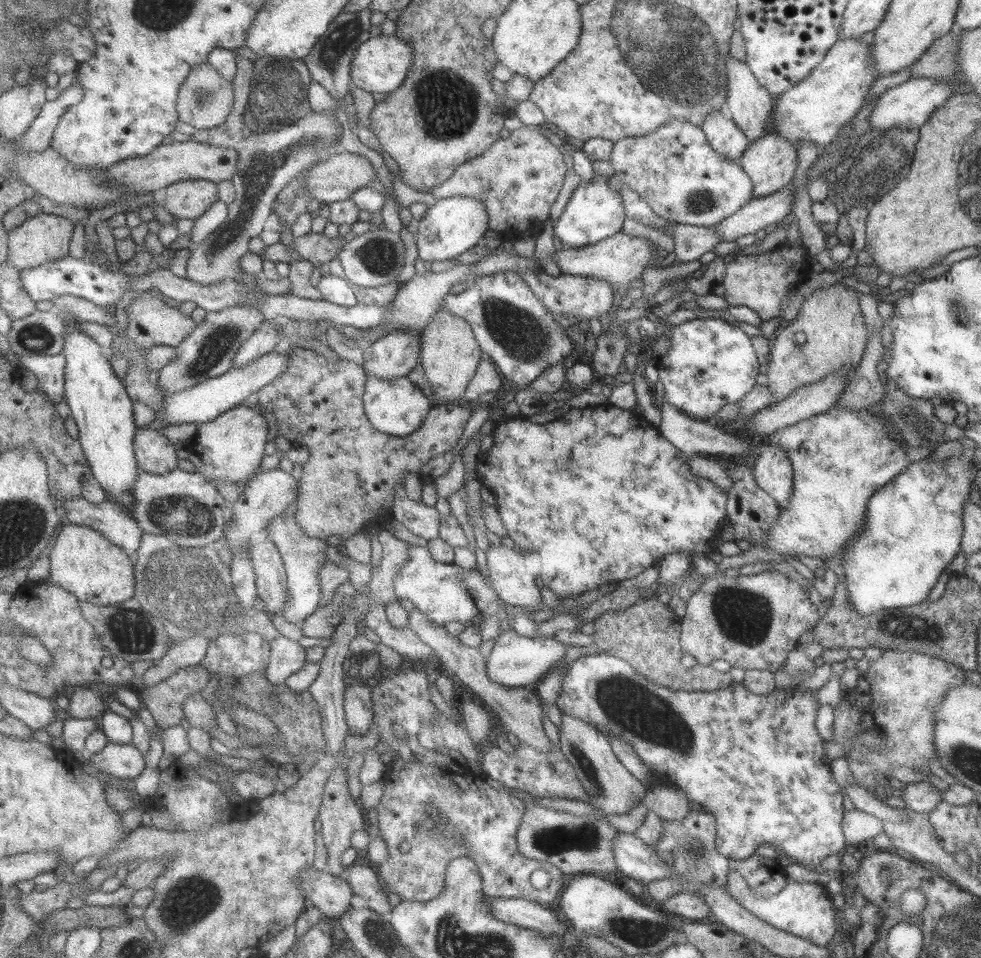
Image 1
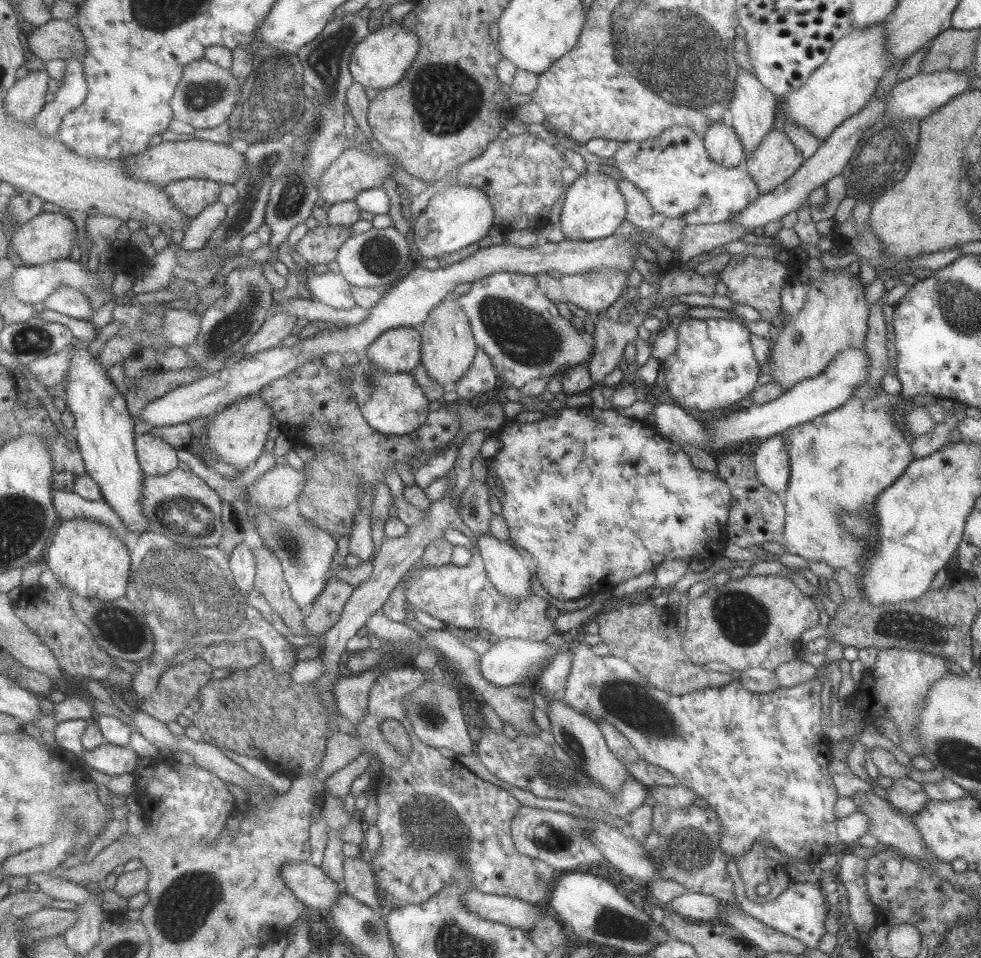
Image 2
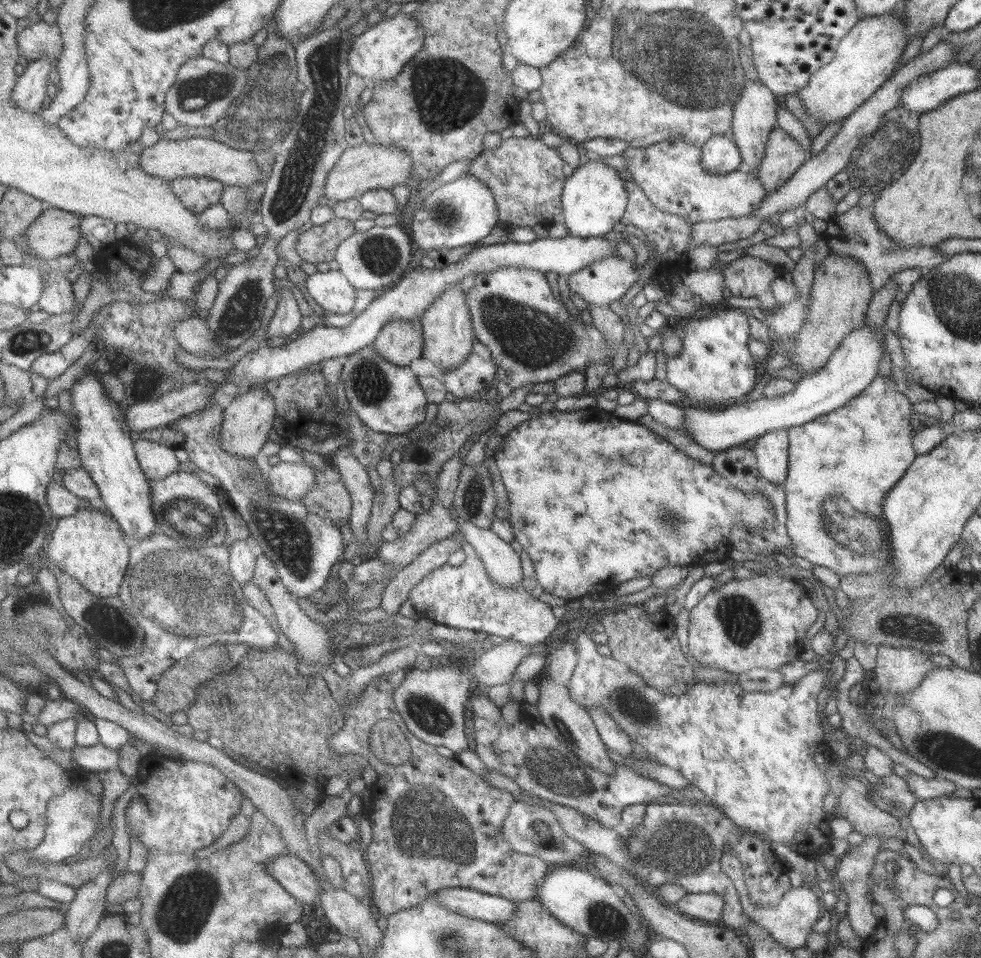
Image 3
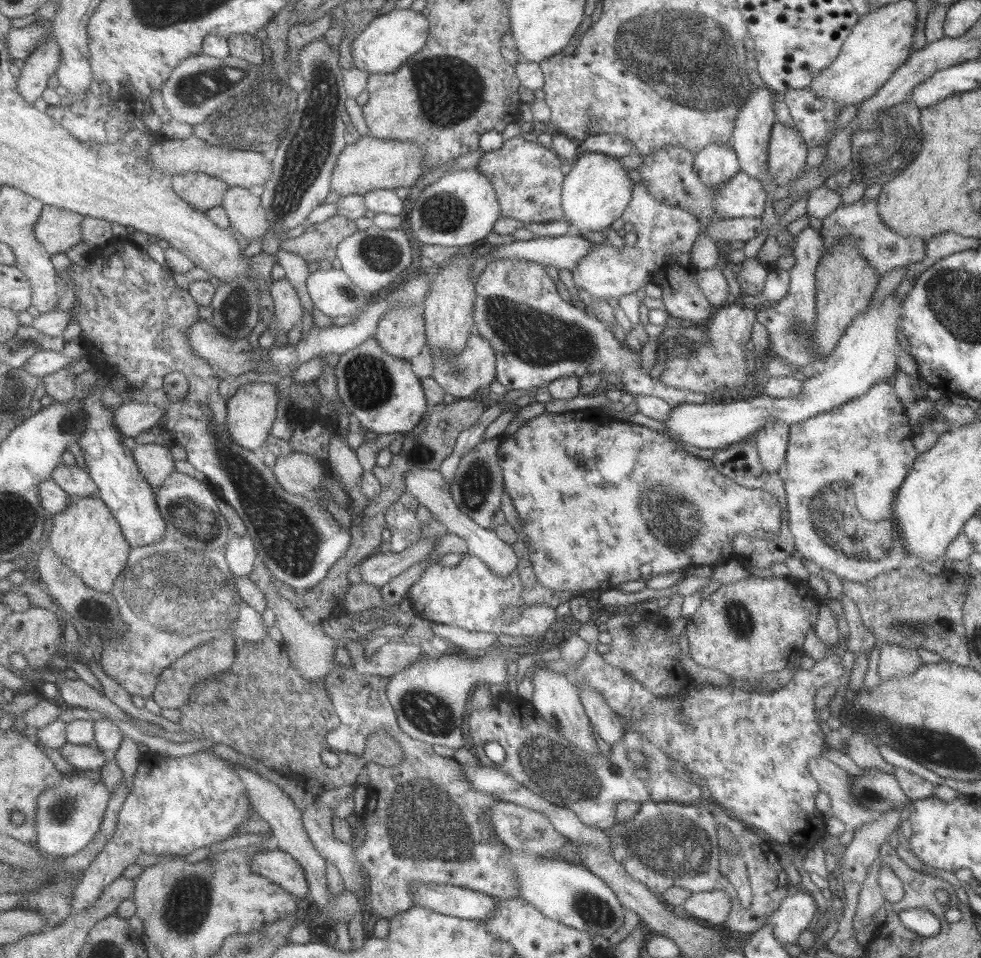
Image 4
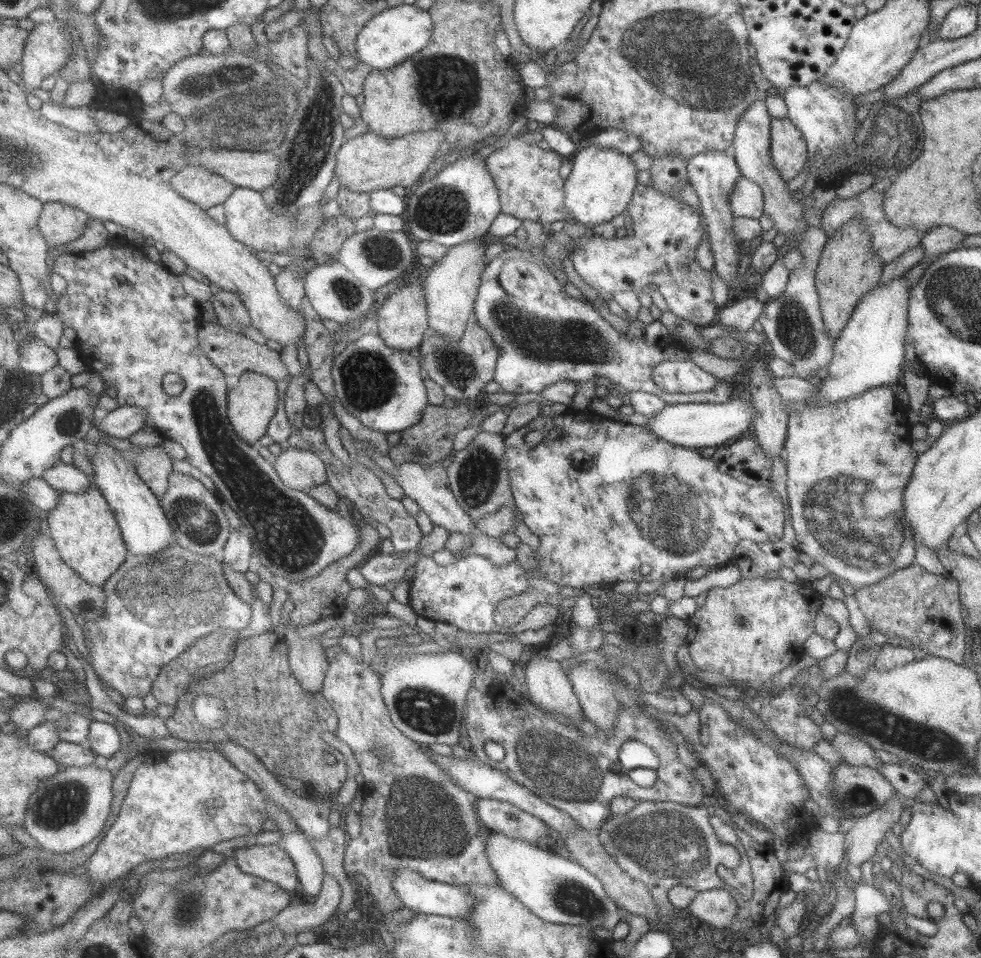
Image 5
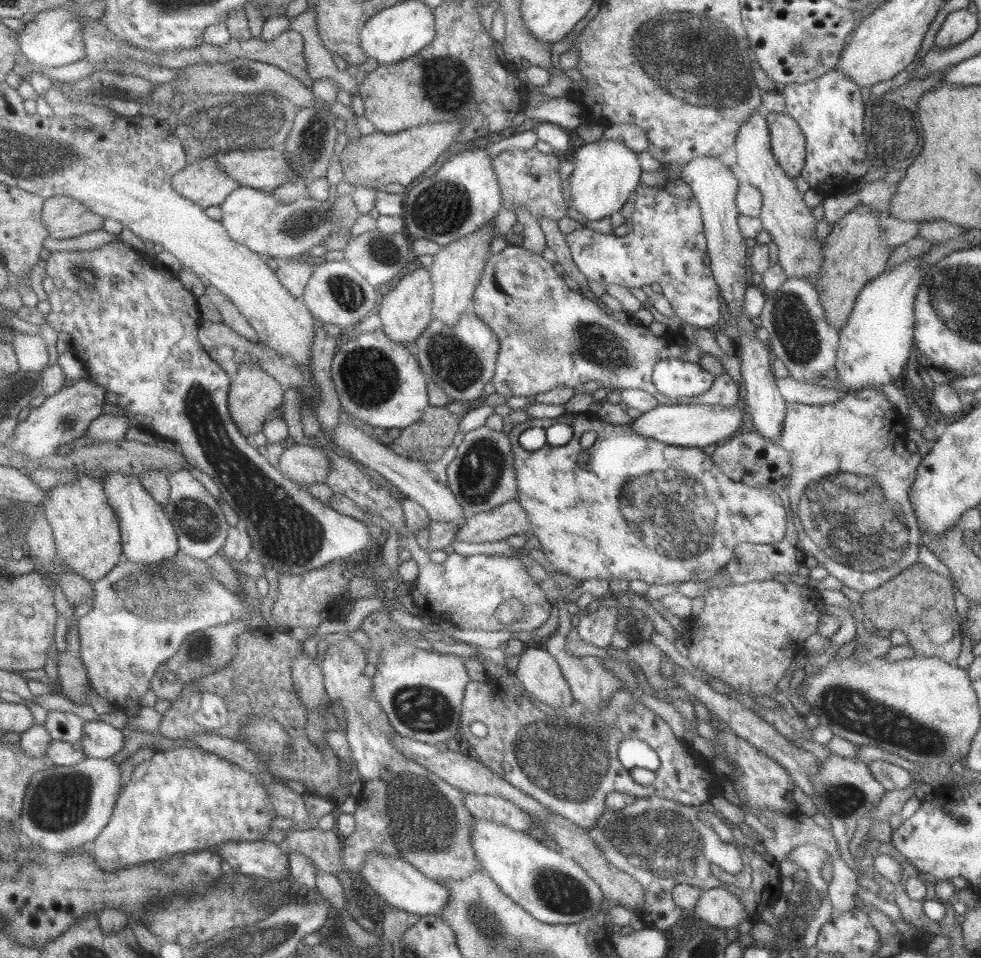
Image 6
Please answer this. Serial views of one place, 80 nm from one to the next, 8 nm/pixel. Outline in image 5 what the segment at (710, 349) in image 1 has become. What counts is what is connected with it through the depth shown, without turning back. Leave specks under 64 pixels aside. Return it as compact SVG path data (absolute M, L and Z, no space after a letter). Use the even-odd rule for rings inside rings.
M756 298L732 300L727 306L718 309L716 323L727 328L734 328L738 335L744 333L757 321L764 303ZM688 358L681 361L663 361L652 370L650 377L667 394L705 392L721 381L693 365Z

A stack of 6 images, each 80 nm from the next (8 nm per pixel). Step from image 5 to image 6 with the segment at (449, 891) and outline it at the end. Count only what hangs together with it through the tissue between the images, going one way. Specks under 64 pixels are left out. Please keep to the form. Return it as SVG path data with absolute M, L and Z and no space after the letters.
M375 849L366 858L360 872L370 888L395 908L418 915L435 915L446 905L448 894L442 883L427 878L422 871L402 858L386 855Z

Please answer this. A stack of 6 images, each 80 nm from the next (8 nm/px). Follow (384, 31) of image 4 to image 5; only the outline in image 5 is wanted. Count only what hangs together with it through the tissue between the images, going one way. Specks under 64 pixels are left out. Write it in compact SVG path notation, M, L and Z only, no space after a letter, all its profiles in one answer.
M401 3L377 14L359 34L357 44L358 60L372 69L394 69L427 46L434 29L433 20L427 10L415 4Z

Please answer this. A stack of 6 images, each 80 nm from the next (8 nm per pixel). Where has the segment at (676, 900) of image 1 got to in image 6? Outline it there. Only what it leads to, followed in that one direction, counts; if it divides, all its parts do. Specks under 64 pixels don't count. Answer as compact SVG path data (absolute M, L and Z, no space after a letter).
M724 886L703 889L693 908L707 925L735 932L744 926L746 912L743 903Z

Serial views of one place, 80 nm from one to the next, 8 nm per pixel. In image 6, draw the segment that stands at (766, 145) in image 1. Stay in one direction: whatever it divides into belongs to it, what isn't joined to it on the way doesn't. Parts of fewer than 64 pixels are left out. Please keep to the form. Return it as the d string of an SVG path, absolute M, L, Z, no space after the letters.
M764 112L764 119L768 124L768 133L770 136L770 150L777 162L777 166L783 169L783 172L789 178L795 178L801 173L805 159L806 142L799 128L799 125L789 116L783 112Z

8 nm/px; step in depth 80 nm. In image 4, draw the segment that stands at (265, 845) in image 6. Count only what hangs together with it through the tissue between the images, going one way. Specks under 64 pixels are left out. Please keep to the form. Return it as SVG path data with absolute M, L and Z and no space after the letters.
M273 846L273 849L255 854L250 864L254 872L271 879L297 898L307 898L310 888L305 871L288 852Z

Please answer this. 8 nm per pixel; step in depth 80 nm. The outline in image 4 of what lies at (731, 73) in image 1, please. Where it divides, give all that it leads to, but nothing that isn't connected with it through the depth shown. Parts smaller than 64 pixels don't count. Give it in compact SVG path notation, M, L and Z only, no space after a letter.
M751 88L749 97L745 99L745 103L740 106L739 112L736 114L731 141L729 143L729 146L733 149L733 153L735 153L735 157L737 157L739 166L741 166L740 171L763 184L766 192L775 188L775 184L771 184L772 178L768 173L767 167L768 140L771 127L776 121L772 109L772 100L774 98L775 95L767 88Z

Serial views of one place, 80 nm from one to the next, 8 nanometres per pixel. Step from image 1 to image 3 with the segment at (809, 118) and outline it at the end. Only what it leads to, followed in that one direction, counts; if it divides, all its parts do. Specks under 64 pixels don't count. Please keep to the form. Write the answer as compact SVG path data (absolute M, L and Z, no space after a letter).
M901 6L889 14L867 16L851 28L839 42L831 61L816 70L807 87L797 92L804 111L822 125L845 118L869 99L891 76L907 43Z

